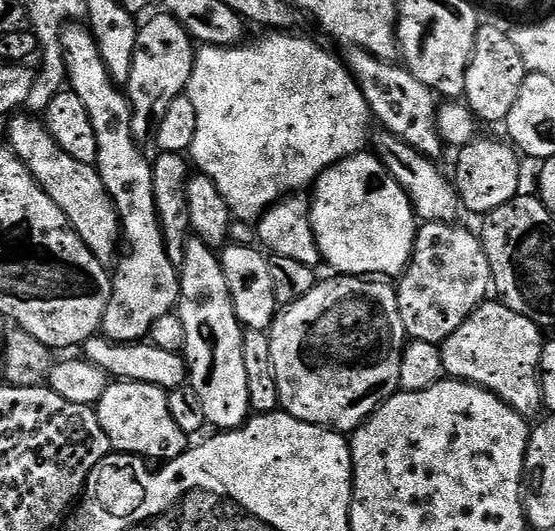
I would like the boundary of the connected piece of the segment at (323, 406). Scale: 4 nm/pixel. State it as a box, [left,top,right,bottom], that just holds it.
[267,276,407,432]

